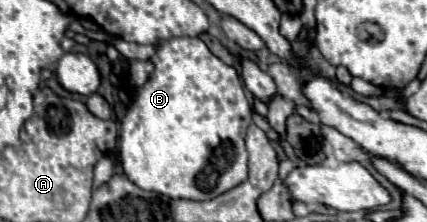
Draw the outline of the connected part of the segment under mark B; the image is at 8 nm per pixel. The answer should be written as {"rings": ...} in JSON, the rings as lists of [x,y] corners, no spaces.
{"rings":[[[176,37],[176,39],[158,39],[156,41],[156,53],[152,55],[152,65],[154,65],[154,71],[150,75],[150,79],[138,89],[136,93],[136,99],[132,103],[132,107],[126,111],[122,123],[120,123],[119,133],[119,158],[122,160],[122,169],[124,169],[124,175],[138,187],[142,187],[144,191],[156,191],[160,195],[166,195],[170,199],[192,199],[192,201],[208,201],[208,199],[214,199],[226,191],[230,191],[232,187],[240,185],[242,181],[248,179],[248,153],[246,153],[246,145],[244,145],[244,139],[246,139],[246,129],[248,125],[252,123],[252,105],[248,103],[246,99],[246,93],[244,93],[244,83],[238,75],[238,71],[230,65],[226,65],[224,61],[220,61],[208,47],[202,39],[198,37]]]}

